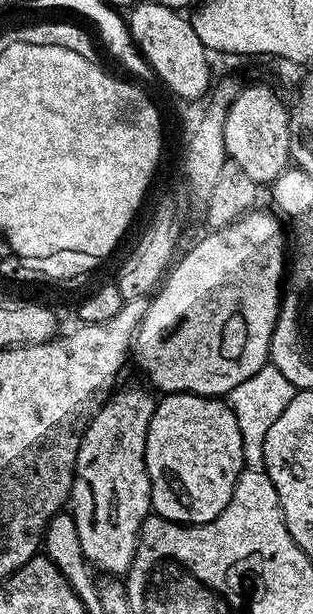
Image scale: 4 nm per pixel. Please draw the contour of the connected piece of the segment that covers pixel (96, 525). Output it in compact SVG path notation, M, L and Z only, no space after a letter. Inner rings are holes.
M130 386L127 390L115 389L100 412L96 412L92 424L88 424L82 437L80 452L76 456L74 487L70 490L69 505L72 507L76 532L80 536L82 554L87 562L97 569L99 566L102 572L110 576L122 576L129 570L134 553L138 550L138 536L142 533L144 520L152 514L150 477L146 471L146 441L156 398L143 386Z

